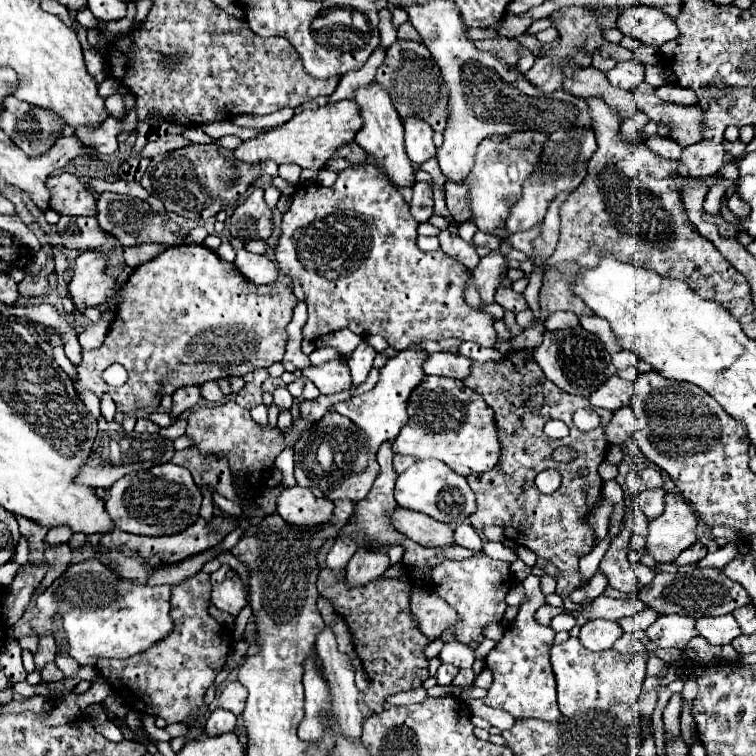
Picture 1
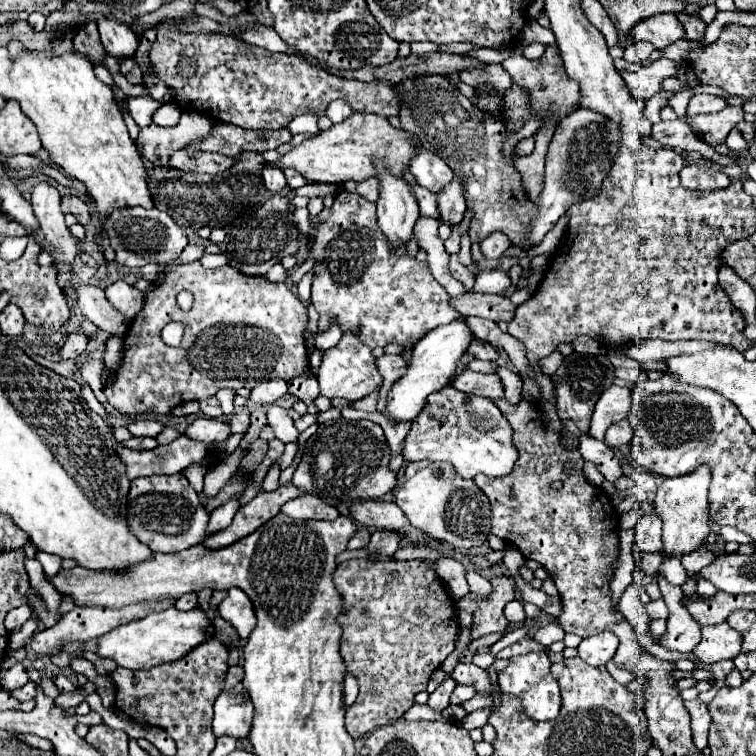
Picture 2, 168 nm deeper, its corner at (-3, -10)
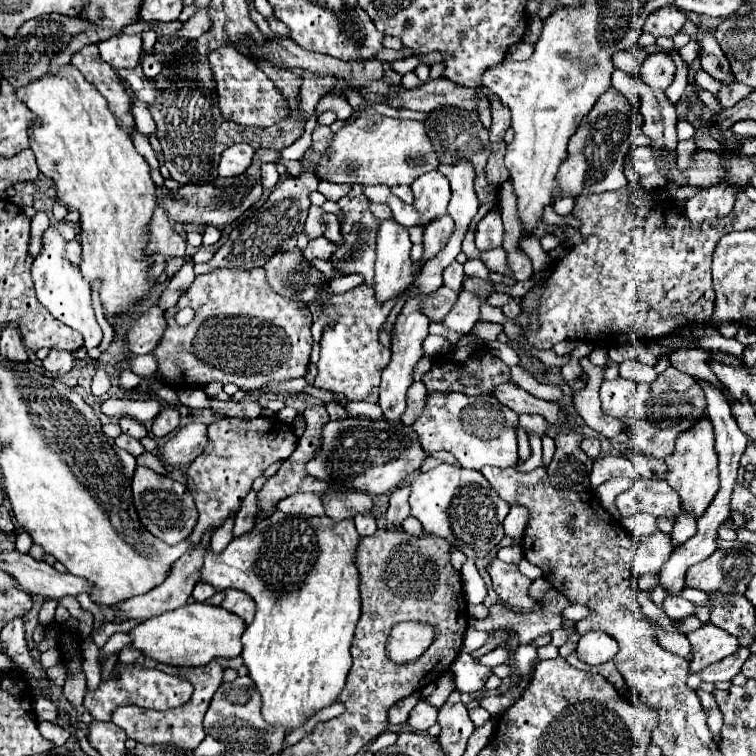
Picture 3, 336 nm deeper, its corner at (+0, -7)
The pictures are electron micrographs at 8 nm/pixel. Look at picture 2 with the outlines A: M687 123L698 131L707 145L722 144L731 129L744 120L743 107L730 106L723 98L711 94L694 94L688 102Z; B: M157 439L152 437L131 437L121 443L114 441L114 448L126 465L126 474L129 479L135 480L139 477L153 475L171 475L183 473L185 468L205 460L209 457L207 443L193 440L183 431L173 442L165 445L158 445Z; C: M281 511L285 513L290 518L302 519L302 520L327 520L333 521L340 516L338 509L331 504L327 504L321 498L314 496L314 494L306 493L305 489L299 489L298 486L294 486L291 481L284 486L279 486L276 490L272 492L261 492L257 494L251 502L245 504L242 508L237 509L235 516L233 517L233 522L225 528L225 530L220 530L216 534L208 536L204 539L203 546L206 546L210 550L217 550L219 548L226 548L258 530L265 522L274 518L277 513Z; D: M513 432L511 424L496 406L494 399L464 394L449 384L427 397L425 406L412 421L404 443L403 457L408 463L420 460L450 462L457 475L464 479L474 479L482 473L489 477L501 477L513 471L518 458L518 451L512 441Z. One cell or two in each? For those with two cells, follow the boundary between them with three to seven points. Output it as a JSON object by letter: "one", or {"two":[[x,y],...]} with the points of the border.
{"A":{"two":[[728,105],[715,112],[700,112],[688,115]]},"B":{"two":[[119,444],[137,450],[151,449],[157,446]]},"C":{"two":[[306,493],[290,499],[280,510]]},"D":"one"}

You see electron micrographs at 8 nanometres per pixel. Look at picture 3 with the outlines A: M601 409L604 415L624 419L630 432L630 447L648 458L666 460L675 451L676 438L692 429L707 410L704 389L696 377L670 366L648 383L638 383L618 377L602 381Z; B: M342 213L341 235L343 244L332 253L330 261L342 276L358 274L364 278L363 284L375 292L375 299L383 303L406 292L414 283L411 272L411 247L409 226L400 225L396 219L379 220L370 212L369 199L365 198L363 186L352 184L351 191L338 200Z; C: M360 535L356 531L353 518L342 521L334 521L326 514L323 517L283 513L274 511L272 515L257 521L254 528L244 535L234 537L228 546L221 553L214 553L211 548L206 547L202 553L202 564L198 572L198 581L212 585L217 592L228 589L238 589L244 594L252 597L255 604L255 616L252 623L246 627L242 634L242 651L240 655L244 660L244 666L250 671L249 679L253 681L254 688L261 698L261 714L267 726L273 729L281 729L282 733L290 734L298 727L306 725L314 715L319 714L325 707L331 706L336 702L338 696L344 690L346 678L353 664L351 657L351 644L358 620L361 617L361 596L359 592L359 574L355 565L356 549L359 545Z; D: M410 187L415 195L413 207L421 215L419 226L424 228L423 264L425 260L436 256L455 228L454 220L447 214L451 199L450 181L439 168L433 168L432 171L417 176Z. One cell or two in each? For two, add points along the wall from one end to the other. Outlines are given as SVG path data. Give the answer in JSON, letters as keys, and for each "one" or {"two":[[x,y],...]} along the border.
{"A":{"two":[[636,384],[628,397],[628,409],[624,418]]},"B":{"two":[[380,220],[376,229],[374,288]]},"C":"one","D":{"two":[[446,214],[437,215],[432,218],[424,228]]}}

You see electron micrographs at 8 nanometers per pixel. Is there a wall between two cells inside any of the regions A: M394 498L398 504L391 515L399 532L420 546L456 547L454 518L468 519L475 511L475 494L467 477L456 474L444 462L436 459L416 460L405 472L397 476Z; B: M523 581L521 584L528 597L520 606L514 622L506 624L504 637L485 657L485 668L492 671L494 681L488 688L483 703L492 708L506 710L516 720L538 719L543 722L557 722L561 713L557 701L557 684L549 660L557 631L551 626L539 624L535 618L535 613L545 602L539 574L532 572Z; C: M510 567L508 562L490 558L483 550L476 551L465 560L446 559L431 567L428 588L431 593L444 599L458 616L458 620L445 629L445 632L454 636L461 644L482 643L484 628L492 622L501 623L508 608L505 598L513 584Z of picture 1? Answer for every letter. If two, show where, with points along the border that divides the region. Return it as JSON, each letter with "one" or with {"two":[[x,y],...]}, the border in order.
{"A":{"two":[[398,507],[426,513],[438,521],[452,522]]},"B":"one","C":"one"}

